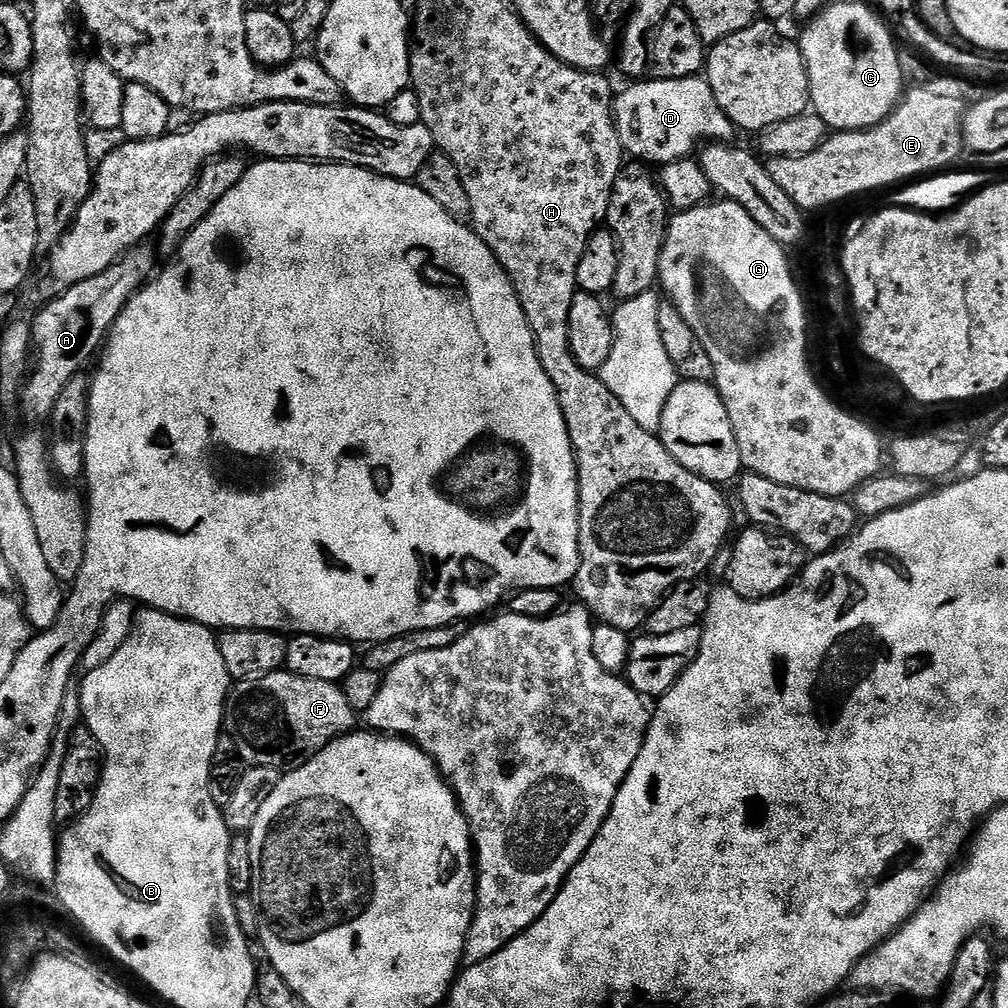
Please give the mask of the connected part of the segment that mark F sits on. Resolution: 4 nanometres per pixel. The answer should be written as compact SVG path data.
M281 670L278 672L271 672L265 676L260 676L256 680L242 680L239 681L229 691L228 702L224 705L224 726L223 731L226 733L230 739L236 743L236 748L240 751L240 756L245 760L245 765L254 768L278 768L283 769L285 767L284 763L287 760L296 760L292 762L303 762L313 756L316 753L323 750L324 747L331 742L331 740L337 740L340 736L347 736L353 731L352 728L355 726L357 720L358 724L358 714L354 710L350 710L350 702L346 702L346 694L344 693L343 687L340 684L331 684L330 682L318 682L314 678L302 678L301 676L295 676L293 672L287 670Z

